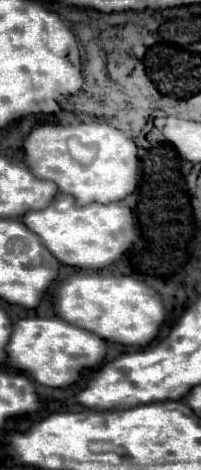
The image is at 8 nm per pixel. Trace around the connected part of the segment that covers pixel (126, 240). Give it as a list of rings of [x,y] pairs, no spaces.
[[[60,193],[50,207],[44,211],[30,211],[22,221],[30,231],[42,237],[46,249],[50,249],[60,263],[80,269],[104,269],[120,261],[136,241],[132,209],[120,203],[90,203],[80,207],[74,197]]]

